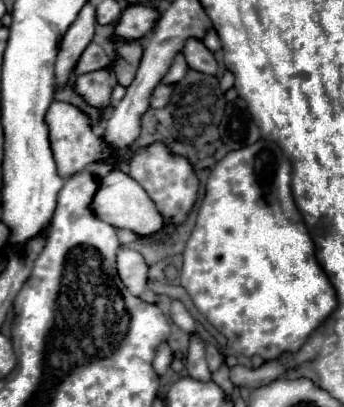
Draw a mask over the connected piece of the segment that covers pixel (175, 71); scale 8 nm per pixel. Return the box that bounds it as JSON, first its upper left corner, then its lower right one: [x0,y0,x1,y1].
[163,54,189,84]

